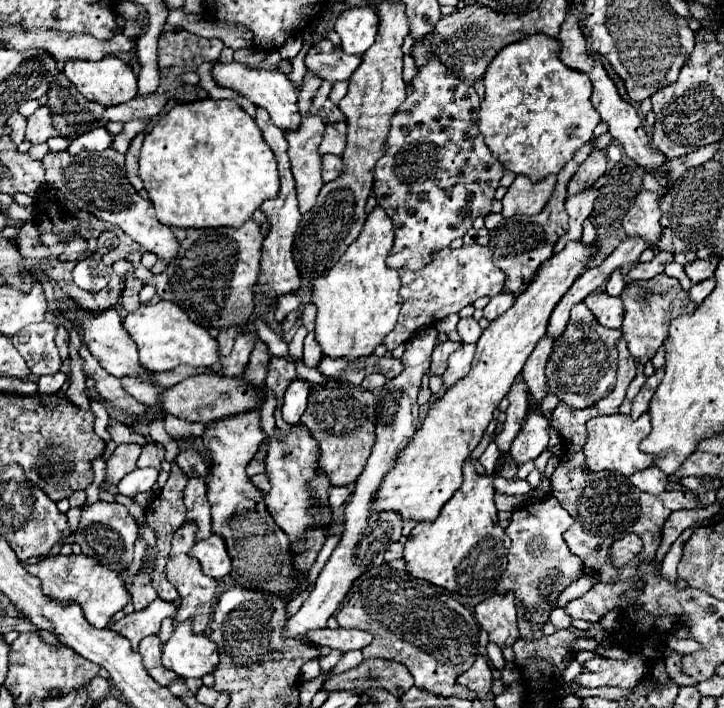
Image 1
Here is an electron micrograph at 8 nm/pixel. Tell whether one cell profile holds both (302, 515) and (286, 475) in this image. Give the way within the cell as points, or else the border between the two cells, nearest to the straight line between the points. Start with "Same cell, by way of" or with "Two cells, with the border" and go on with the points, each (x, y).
Same cell, by way of (290, 494)

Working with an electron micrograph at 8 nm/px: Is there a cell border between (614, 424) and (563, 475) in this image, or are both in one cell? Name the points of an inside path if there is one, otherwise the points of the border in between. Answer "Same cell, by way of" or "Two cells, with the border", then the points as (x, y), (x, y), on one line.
Two cells, with the border (619, 413), (596, 416), (587, 423), (588, 441), (585, 441), (583, 445), (585, 467), (590, 472), (613, 470), (629, 477)

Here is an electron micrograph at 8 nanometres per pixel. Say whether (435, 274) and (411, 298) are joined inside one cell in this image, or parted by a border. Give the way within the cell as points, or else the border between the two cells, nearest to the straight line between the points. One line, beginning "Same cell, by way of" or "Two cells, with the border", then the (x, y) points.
Same cell, by way of (429, 282), (424, 293)

